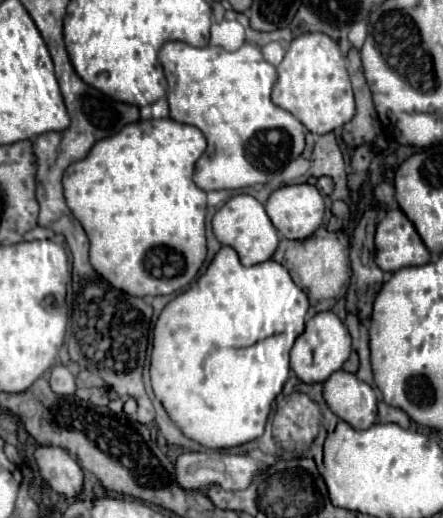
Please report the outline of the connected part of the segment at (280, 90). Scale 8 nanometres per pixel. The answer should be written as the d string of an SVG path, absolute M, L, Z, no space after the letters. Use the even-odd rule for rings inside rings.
M303 33L295 37L277 65L279 79L273 87L273 103L295 115L311 133L329 133L343 127L355 115L355 99L339 45L325 33Z

